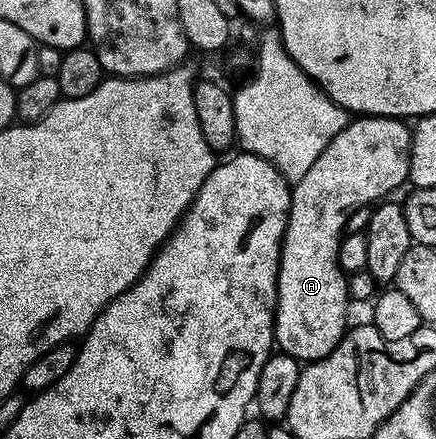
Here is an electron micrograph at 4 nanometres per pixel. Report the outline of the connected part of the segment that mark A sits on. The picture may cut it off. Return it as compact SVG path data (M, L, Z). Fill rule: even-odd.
M357 116L349 121L347 128L343 128L343 132L339 132L339 136L335 136L335 140L331 140L331 144L327 144L327 148L323 148L319 160L315 160L311 164L311 169L303 175L303 180L292 183L291 193L289 195L289 219L285 225L285 234L281 237L281 259L279 260L279 268L277 269L277 312L273 315L273 337L276 345L279 347L280 353L290 354L292 358L296 358L302 364L310 362L318 362L321 358L328 356L345 337L347 333L347 325L345 326L345 317L349 314L349 304L351 305L351 297L349 294L349 281L344 270L337 260L339 252L339 244L345 234L345 225L351 216L351 212L355 212L361 206L372 207L374 204L380 203L382 200L388 199L392 190L397 190L401 185L406 185L409 176L409 161L413 155L413 131L402 119L399 118L375 118L372 116Z

